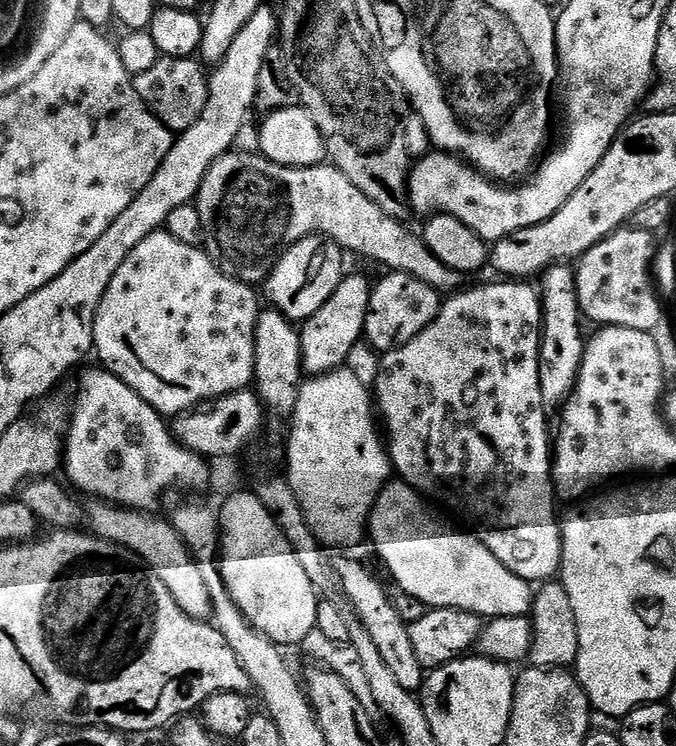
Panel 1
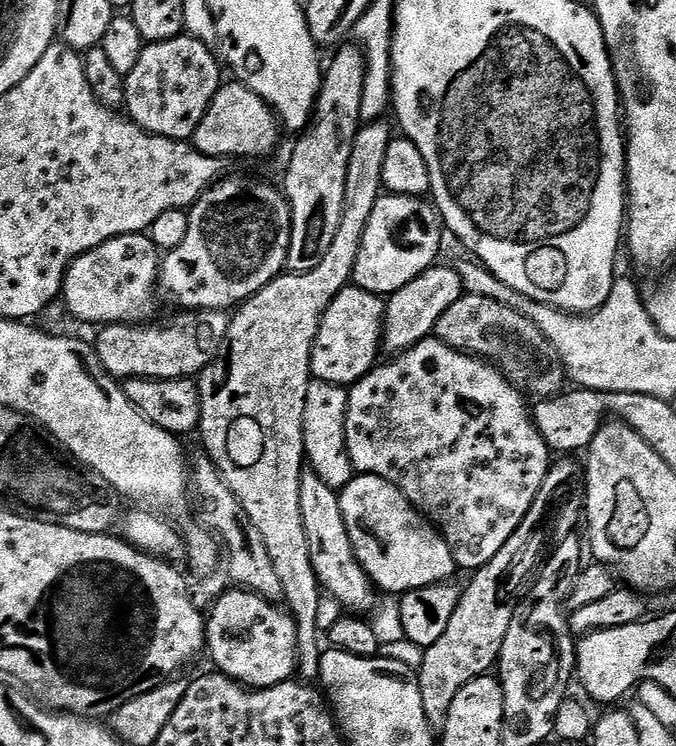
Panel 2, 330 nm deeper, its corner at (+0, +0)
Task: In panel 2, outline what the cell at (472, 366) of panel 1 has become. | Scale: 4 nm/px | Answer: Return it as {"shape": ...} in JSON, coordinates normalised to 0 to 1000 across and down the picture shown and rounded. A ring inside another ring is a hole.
{"shape":[[[643,453],[618,458],[602,472],[587,476],[581,483],[586,483],[581,488],[564,487],[549,499],[543,499],[528,515],[515,520],[512,598],[522,629],[528,634],[558,638],[571,646],[589,650],[595,662],[601,662],[604,672],[621,685],[621,690],[643,704],[657,725],[663,728],[669,745],[675,749],[676,763],[703,764],[719,759],[737,737],[743,736],[743,732],[753,725],[754,718],[766,710],[772,694],[778,694],[778,684],[784,684],[814,626],[812,598],[791,571],[784,542],[775,538],[777,527],[765,520],[750,504],[744,504],[732,488],[720,487],[703,477],[694,477],[689,472],[679,472],[675,466],[660,464]]]}

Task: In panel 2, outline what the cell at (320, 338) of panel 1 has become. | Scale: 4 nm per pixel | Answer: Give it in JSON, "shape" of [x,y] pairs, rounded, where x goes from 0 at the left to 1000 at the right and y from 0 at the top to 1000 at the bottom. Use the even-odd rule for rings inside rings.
{"shape":[[[584,260],[564,261],[553,276],[553,287],[547,287],[547,298],[541,298],[541,314],[536,314],[536,330],[530,335],[530,351],[524,351],[519,379],[564,399],[581,397],[589,389],[595,389],[595,383],[612,378],[618,367],[624,367],[646,353],[649,343],[645,342],[651,338],[651,311],[654,312],[651,286],[632,267]]]}

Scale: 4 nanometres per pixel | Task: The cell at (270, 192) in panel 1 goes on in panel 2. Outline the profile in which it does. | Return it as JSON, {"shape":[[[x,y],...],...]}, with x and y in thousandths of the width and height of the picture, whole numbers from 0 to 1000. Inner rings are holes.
{"shape":[[[337,236],[312,247],[277,280],[281,308],[269,330],[241,345],[234,397],[272,416],[343,416],[422,363],[432,283],[419,256],[373,236]]]}

